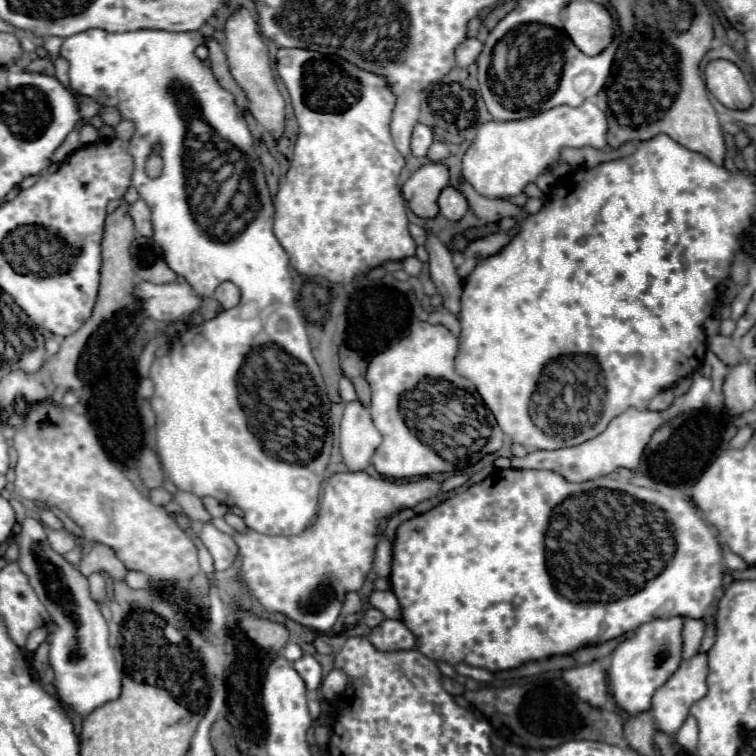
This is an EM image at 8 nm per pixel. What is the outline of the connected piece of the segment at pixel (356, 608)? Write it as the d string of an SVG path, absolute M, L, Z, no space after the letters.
M347 592L347 596L343 598L343 610L349 612L349 614L355 614L355 612L361 612L363 610L363 600L357 592Z

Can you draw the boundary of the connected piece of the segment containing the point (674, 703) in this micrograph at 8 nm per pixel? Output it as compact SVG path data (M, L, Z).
M699 652L693 658L681 662L677 672L653 696L653 716L655 716L657 730L673 734L673 732L677 732L681 728L683 720L689 716L689 708L693 706L693 702L701 700L707 694L705 678L707 678L707 654L705 652Z

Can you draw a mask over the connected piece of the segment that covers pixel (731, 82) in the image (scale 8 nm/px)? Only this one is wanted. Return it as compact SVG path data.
M729 60L709 62L705 82L711 94L731 110L747 110L753 104L753 94L743 72Z

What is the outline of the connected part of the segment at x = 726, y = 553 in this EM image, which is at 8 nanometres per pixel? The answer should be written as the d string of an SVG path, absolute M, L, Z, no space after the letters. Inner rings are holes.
M723 548L723 562L729 570L745 570L745 560L741 556L735 556L735 552Z

